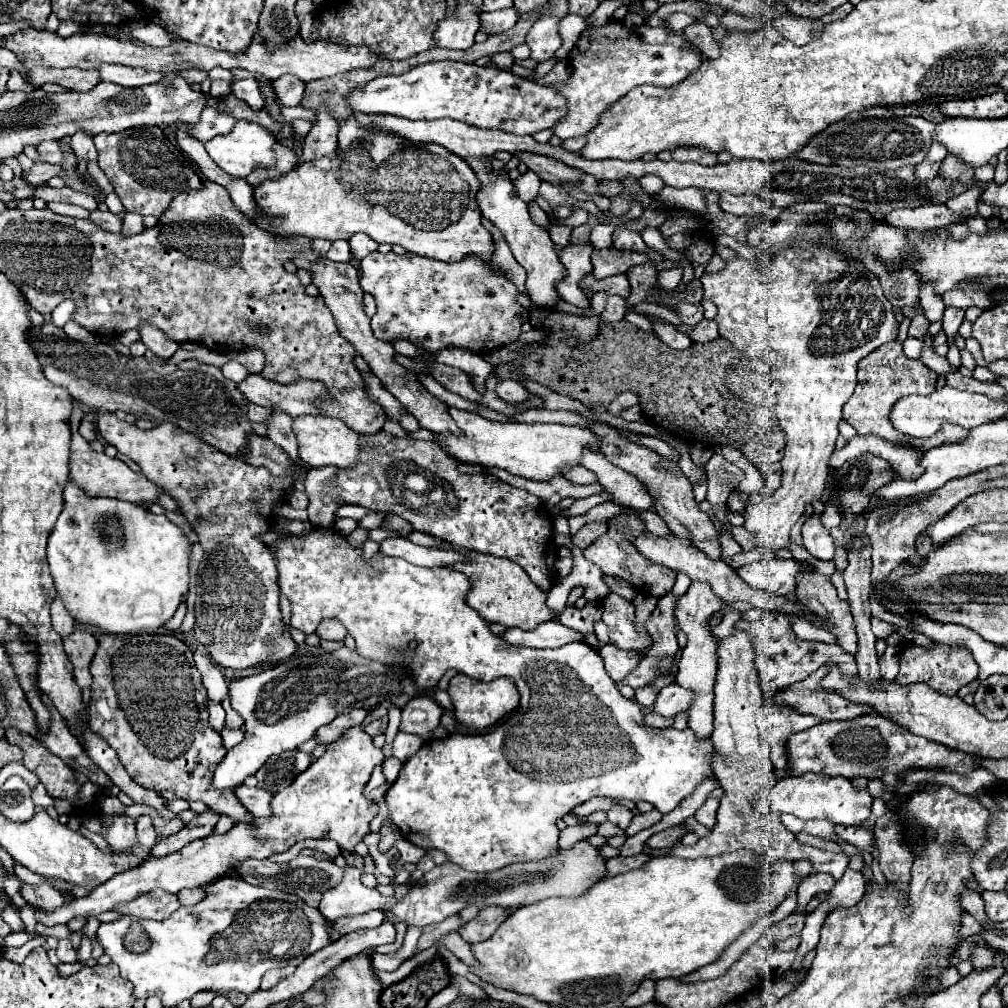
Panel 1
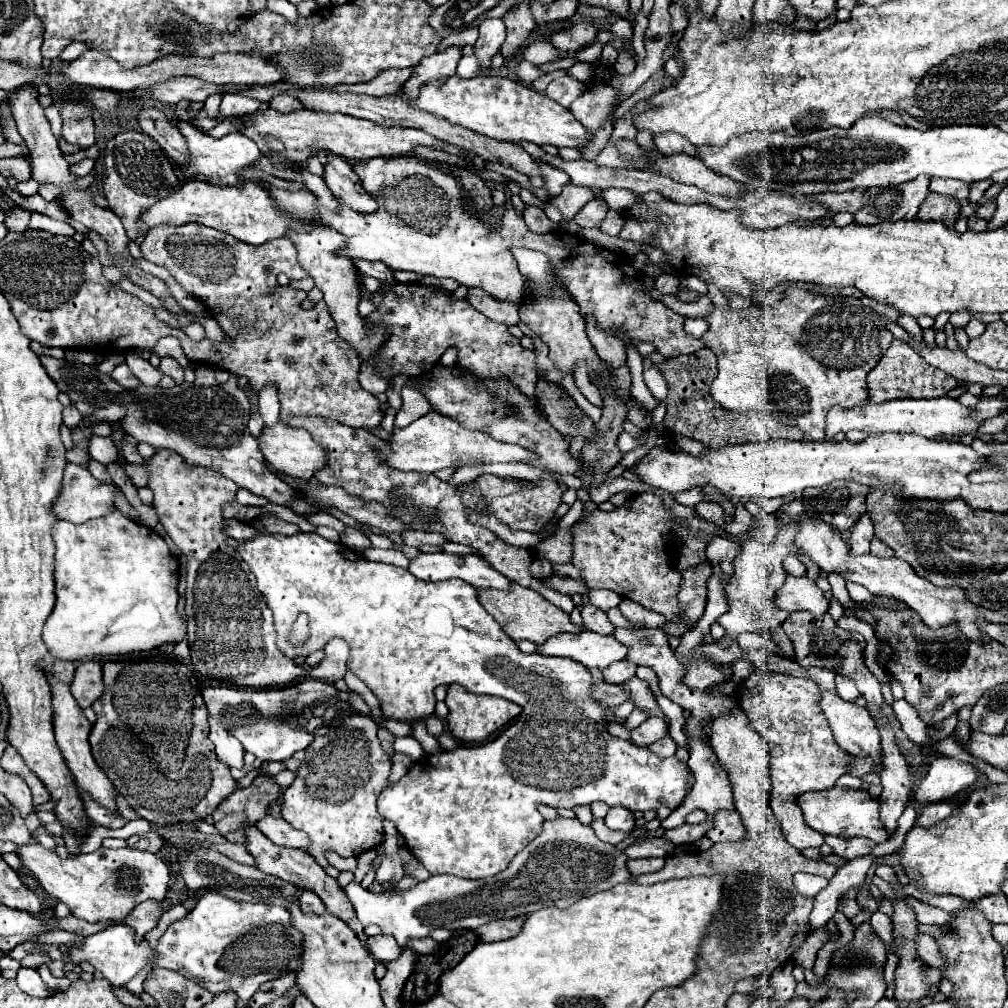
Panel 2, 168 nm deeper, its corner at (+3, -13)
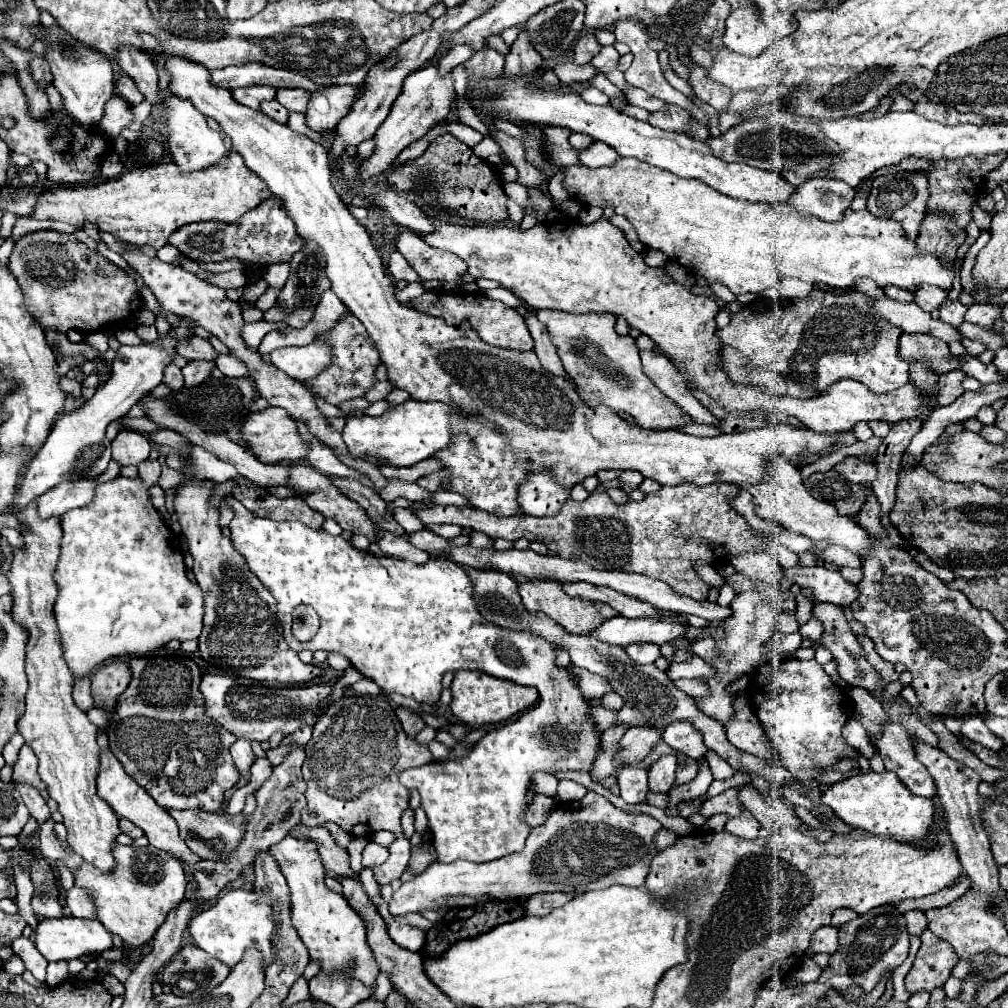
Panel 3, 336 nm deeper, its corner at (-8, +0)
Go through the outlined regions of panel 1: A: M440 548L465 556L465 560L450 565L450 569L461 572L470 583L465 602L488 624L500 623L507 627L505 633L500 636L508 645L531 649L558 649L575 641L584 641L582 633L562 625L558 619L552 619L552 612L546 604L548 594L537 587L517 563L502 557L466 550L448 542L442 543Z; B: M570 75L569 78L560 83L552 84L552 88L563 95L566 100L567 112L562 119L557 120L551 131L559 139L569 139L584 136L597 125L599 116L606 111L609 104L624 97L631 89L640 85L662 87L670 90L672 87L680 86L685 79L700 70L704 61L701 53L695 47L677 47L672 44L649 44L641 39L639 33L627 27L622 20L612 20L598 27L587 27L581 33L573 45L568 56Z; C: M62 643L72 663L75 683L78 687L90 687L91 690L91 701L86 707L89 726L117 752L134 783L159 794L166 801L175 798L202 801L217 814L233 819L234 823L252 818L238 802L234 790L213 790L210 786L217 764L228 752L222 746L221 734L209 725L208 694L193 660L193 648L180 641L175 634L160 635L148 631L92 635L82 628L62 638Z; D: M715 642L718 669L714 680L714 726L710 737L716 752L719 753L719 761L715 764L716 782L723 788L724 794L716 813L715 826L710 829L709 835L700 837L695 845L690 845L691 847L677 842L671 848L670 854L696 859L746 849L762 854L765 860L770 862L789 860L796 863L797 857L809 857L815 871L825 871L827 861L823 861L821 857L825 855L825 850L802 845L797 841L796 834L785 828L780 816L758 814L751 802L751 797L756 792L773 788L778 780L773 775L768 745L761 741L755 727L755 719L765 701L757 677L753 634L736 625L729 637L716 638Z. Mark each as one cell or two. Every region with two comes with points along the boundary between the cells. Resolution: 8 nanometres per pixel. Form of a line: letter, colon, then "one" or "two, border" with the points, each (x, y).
A: two, border (552, 619), (541, 621), (528, 630), (520, 627), (507, 628)
B: one
C: two, border (94, 635), (97, 647), (88, 664), (88, 671), (91, 675), (90, 686)
D: one

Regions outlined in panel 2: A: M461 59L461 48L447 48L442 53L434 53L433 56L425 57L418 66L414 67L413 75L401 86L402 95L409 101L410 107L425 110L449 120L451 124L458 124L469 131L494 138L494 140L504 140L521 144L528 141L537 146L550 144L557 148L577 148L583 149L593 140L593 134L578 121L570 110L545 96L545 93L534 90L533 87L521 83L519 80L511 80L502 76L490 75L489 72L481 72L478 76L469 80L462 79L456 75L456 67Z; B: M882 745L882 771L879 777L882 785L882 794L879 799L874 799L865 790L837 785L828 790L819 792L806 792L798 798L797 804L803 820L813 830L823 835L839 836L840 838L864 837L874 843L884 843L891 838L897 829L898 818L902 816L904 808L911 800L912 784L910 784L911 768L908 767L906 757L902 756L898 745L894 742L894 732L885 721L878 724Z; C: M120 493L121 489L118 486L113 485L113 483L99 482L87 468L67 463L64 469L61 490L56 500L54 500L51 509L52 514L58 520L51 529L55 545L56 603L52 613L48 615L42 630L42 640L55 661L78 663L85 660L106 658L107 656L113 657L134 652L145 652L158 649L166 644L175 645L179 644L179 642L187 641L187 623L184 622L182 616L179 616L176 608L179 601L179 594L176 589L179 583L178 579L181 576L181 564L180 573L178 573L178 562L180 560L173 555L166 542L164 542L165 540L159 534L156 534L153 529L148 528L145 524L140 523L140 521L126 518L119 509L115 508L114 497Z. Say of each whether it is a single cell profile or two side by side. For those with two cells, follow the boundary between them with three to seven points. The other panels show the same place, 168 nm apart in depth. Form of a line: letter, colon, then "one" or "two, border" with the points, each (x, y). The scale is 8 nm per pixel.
A: two, border (455, 75), (443, 80), (432, 80), (425, 83), (420, 88), (419, 94), (409, 101)
B: two, border (879, 799), (879, 817), (885, 830), (890, 835)
C: two, border (114, 508), (111, 508), (104, 515), (87, 519), (82, 523), (58, 520)

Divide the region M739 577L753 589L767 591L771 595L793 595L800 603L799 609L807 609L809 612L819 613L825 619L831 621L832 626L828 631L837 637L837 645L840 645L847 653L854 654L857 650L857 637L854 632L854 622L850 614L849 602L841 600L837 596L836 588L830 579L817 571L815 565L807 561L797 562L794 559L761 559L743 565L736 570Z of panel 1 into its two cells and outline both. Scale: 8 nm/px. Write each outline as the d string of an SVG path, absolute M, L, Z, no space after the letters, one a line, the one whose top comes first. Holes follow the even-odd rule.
M761 559L736 570L739 577L753 589L771 595L793 595L797 578L803 570L794 559Z
M807 561L800 562L803 570L797 578L793 597L800 603L799 609L807 609L809 612L819 613L825 619L831 621L832 626L828 631L834 633L837 637L837 645L840 645L847 653L854 654L857 650L857 637L854 632L854 622L852 614L850 614L849 602L841 600L837 596L836 588L830 579L817 571L815 565L811 565Z

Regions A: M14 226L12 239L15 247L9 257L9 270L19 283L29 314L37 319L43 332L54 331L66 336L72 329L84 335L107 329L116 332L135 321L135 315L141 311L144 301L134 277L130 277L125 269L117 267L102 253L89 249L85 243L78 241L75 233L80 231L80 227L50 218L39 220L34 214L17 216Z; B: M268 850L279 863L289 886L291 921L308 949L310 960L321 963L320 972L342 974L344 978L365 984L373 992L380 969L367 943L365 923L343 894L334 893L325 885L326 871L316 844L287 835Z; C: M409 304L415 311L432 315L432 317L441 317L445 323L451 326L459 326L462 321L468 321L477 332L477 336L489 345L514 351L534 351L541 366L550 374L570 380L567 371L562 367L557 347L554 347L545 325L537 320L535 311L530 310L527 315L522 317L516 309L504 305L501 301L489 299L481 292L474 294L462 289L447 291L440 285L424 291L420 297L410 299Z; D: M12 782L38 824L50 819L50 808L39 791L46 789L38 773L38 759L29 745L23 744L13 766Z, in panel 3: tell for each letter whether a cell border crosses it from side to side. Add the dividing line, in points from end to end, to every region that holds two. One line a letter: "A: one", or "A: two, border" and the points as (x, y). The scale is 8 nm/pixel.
A: two, border (74, 233), (61, 232), (54, 229), (37, 229), (26, 232), (14, 240)
B: one
C: two, border (524, 317), (526, 327), (533, 341), (532, 350)
D: two, border (12, 780), (15, 779), (18, 782), (27, 783), (38, 791)

